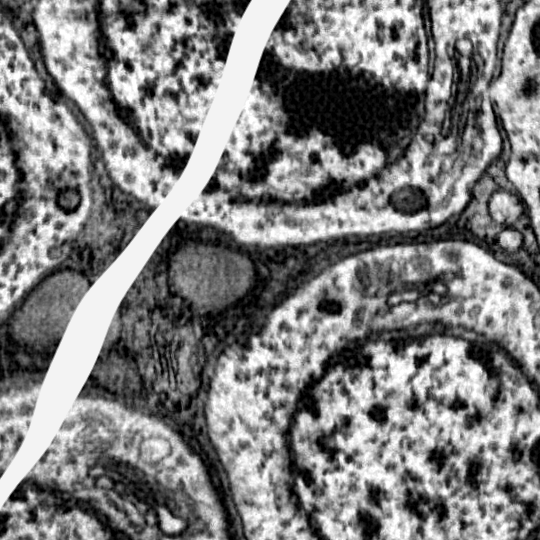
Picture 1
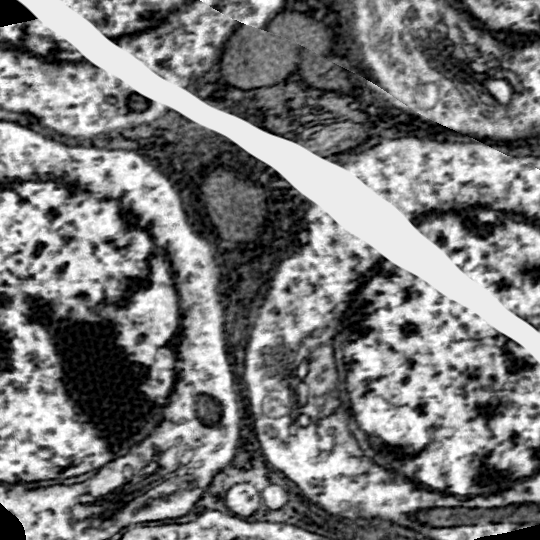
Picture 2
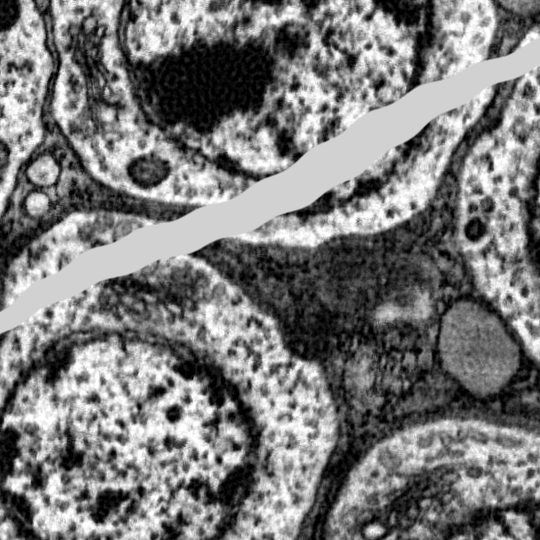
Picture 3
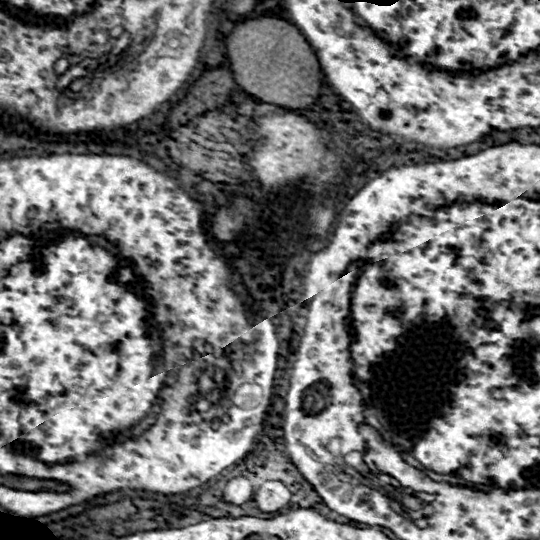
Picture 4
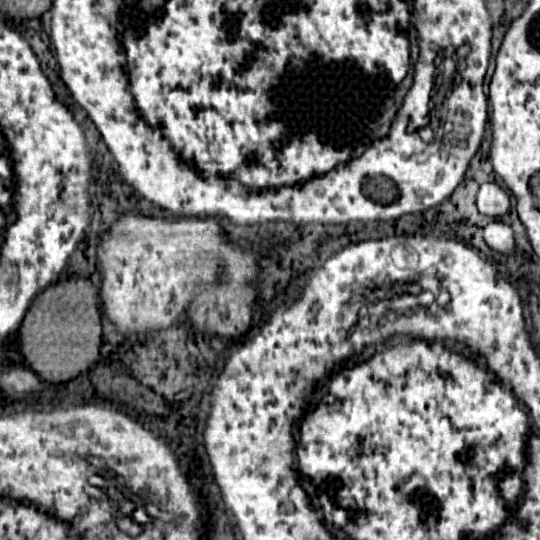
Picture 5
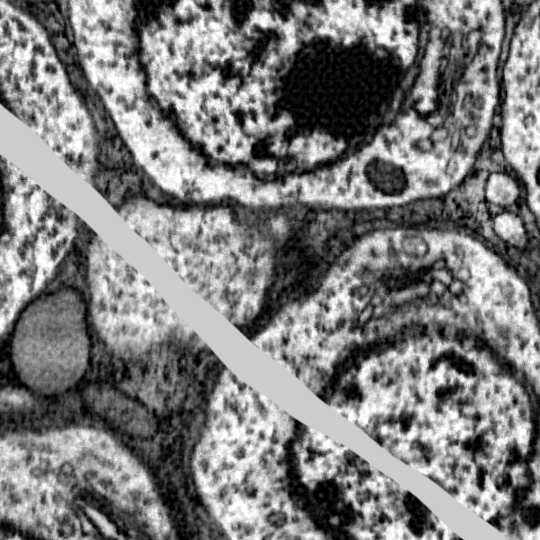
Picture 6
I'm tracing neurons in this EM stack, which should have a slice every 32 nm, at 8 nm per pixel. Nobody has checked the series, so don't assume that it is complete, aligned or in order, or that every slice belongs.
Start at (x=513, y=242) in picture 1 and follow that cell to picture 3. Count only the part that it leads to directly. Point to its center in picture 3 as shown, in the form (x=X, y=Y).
(x=35, y=204)

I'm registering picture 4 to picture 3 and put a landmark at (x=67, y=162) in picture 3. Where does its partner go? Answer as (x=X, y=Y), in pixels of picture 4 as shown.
(x=290, y=476)

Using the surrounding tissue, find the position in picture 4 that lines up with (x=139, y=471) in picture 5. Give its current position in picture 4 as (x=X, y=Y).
(x=115, y=85)

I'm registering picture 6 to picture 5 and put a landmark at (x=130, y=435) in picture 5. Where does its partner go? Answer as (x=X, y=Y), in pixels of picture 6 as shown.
(x=115, y=453)

